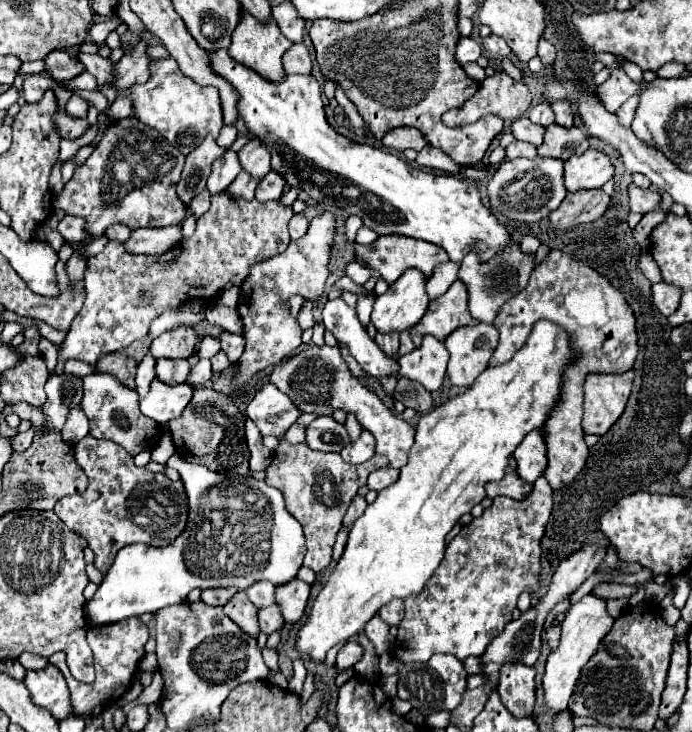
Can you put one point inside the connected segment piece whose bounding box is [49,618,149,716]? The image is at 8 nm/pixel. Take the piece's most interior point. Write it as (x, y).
(117, 648)

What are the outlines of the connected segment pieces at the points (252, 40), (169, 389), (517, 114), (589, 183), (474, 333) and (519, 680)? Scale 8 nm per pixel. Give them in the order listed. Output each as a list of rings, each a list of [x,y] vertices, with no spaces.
[[[245,12],[245,16],[241,18],[237,30],[233,32],[231,38],[231,46],[229,46],[229,56],[233,60],[237,60],[239,64],[251,68],[257,74],[263,74],[265,80],[269,82],[281,82],[285,80],[285,70],[283,70],[283,54],[291,48],[293,44],[281,34],[279,26],[275,24],[275,20],[271,18],[271,22],[257,22],[251,14]]]
[[[157,378],[151,382],[151,388],[145,398],[139,400],[139,408],[143,416],[155,420],[157,424],[165,424],[173,418],[179,418],[185,406],[193,396],[193,388],[187,384],[165,386]]]
[[[497,72],[494,76],[486,77],[479,84],[479,90],[461,108],[447,111],[442,116],[442,121],[448,127],[456,127],[473,123],[484,115],[494,114],[495,116],[499,116],[501,120],[513,122],[513,120],[521,118],[529,110],[529,106],[531,106],[529,88],[522,82],[515,81],[505,72]]]
[[[587,150],[581,156],[565,160],[565,188],[567,192],[601,188],[615,174],[611,160],[599,150]]]
[[[491,324],[461,326],[447,340],[445,346],[451,354],[447,376],[455,386],[469,388],[473,380],[489,366],[489,358],[499,342],[499,332]]]
[[[523,664],[503,666],[499,680],[499,696],[513,716],[531,716],[535,708],[535,668]]]

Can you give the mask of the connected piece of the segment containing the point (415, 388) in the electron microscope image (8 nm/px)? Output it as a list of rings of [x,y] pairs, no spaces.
[[[399,378],[393,396],[395,396],[395,400],[403,402],[407,408],[415,408],[419,414],[429,412],[429,408],[433,406],[431,394],[421,384],[417,384],[409,378]]]

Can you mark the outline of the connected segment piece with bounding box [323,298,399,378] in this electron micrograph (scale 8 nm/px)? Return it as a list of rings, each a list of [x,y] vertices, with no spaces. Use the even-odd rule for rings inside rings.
[[[341,298],[327,300],[323,306],[323,324],[339,342],[347,344],[351,356],[369,376],[385,378],[399,374],[399,362],[383,354],[361,326],[355,308],[347,306]]]

